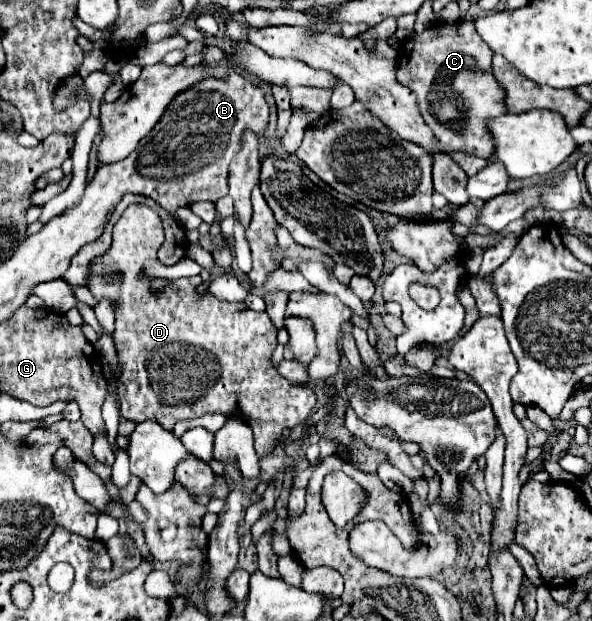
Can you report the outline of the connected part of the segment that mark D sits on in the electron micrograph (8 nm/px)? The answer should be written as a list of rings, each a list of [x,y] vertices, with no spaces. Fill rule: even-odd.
[[[130,204],[124,214],[120,216],[120,219],[113,228],[113,240],[108,254],[96,258],[96,262],[92,262],[90,266],[90,278],[88,278],[88,284],[106,284],[104,288],[108,288],[108,292],[114,294],[118,306],[116,306],[116,328],[112,332],[112,340],[114,340],[114,346],[116,346],[116,352],[118,352],[118,362],[120,362],[120,378],[118,378],[118,396],[120,396],[120,412],[124,418],[128,420],[134,420],[134,422],[144,422],[144,420],[156,420],[160,422],[166,430],[172,430],[174,424],[178,420],[184,420],[184,418],[198,418],[198,416],[204,416],[204,414],[224,414],[224,416],[238,416],[240,420],[244,420],[246,424],[252,426],[254,430],[254,436],[258,440],[258,456],[264,458],[268,456],[276,444],[280,442],[280,436],[282,436],[282,428],[294,428],[298,424],[302,424],[310,410],[314,408],[316,404],[316,394],[314,390],[310,388],[302,388],[302,386],[292,386],[290,382],[286,382],[270,364],[270,356],[274,352],[274,346],[278,344],[276,342],[276,328],[272,326],[270,318],[266,312],[254,312],[250,310],[244,302],[220,302],[218,298],[214,298],[212,294],[208,292],[196,292],[196,286],[202,284],[202,278],[200,276],[194,276],[194,278],[180,278],[180,280],[172,280],[168,284],[168,288],[162,292],[162,294],[150,294],[148,292],[148,286],[152,282],[152,278],[142,278],[140,276],[140,270],[142,270],[142,262],[146,258],[154,258],[156,252],[160,250],[162,242],[164,242],[164,228],[162,228],[162,220],[158,216],[156,210],[144,206],[144,204]]]

